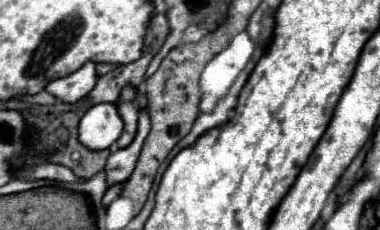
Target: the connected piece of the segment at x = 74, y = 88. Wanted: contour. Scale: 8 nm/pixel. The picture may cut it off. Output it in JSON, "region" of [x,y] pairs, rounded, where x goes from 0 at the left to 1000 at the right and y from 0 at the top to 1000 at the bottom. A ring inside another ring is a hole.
{"region":[[[226,270],[216,296],[205,296],[200,313],[179,322],[179,330],[163,330],[163,339],[147,339],[137,348],[121,391],[163,435],[163,443],[179,443],[179,452],[195,452],[205,443],[211,426],[221,426],[253,365],[258,330],[253,330],[253,304],[247,304],[247,278],[242,270]]]}

